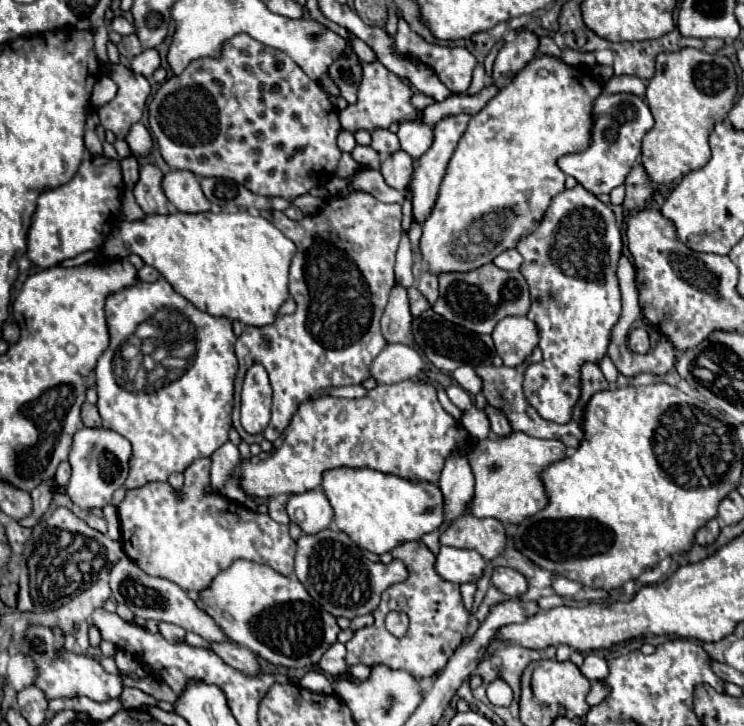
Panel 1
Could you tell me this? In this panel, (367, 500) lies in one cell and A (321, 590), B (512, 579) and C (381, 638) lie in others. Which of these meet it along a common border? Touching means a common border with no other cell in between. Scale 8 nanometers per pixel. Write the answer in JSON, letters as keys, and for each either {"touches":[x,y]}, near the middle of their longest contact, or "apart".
{"A":{"touches":[349,537]},"B":"apart","C":{"touches":[404,543]}}

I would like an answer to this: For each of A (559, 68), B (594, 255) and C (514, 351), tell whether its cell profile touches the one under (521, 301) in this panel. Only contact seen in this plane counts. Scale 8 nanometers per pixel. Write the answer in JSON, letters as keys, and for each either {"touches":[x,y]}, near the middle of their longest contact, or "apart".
{"A":{"touches":[466,271]},"B":{"touches":[528,290]},"C":{"touches":[506,317]}}

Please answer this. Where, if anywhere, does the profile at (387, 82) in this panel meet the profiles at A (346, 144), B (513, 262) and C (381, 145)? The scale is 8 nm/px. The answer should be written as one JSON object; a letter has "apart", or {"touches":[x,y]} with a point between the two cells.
{"A":{"touches":[347,130]},"B":"apart","C":{"touches":[380,128]}}

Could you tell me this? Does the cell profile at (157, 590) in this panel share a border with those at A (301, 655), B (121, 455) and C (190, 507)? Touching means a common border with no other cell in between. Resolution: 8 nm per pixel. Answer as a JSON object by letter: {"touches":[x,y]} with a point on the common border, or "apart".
{"A":{"touches":[212,618]},"B":"apart","C":{"touches":[159,577]}}

